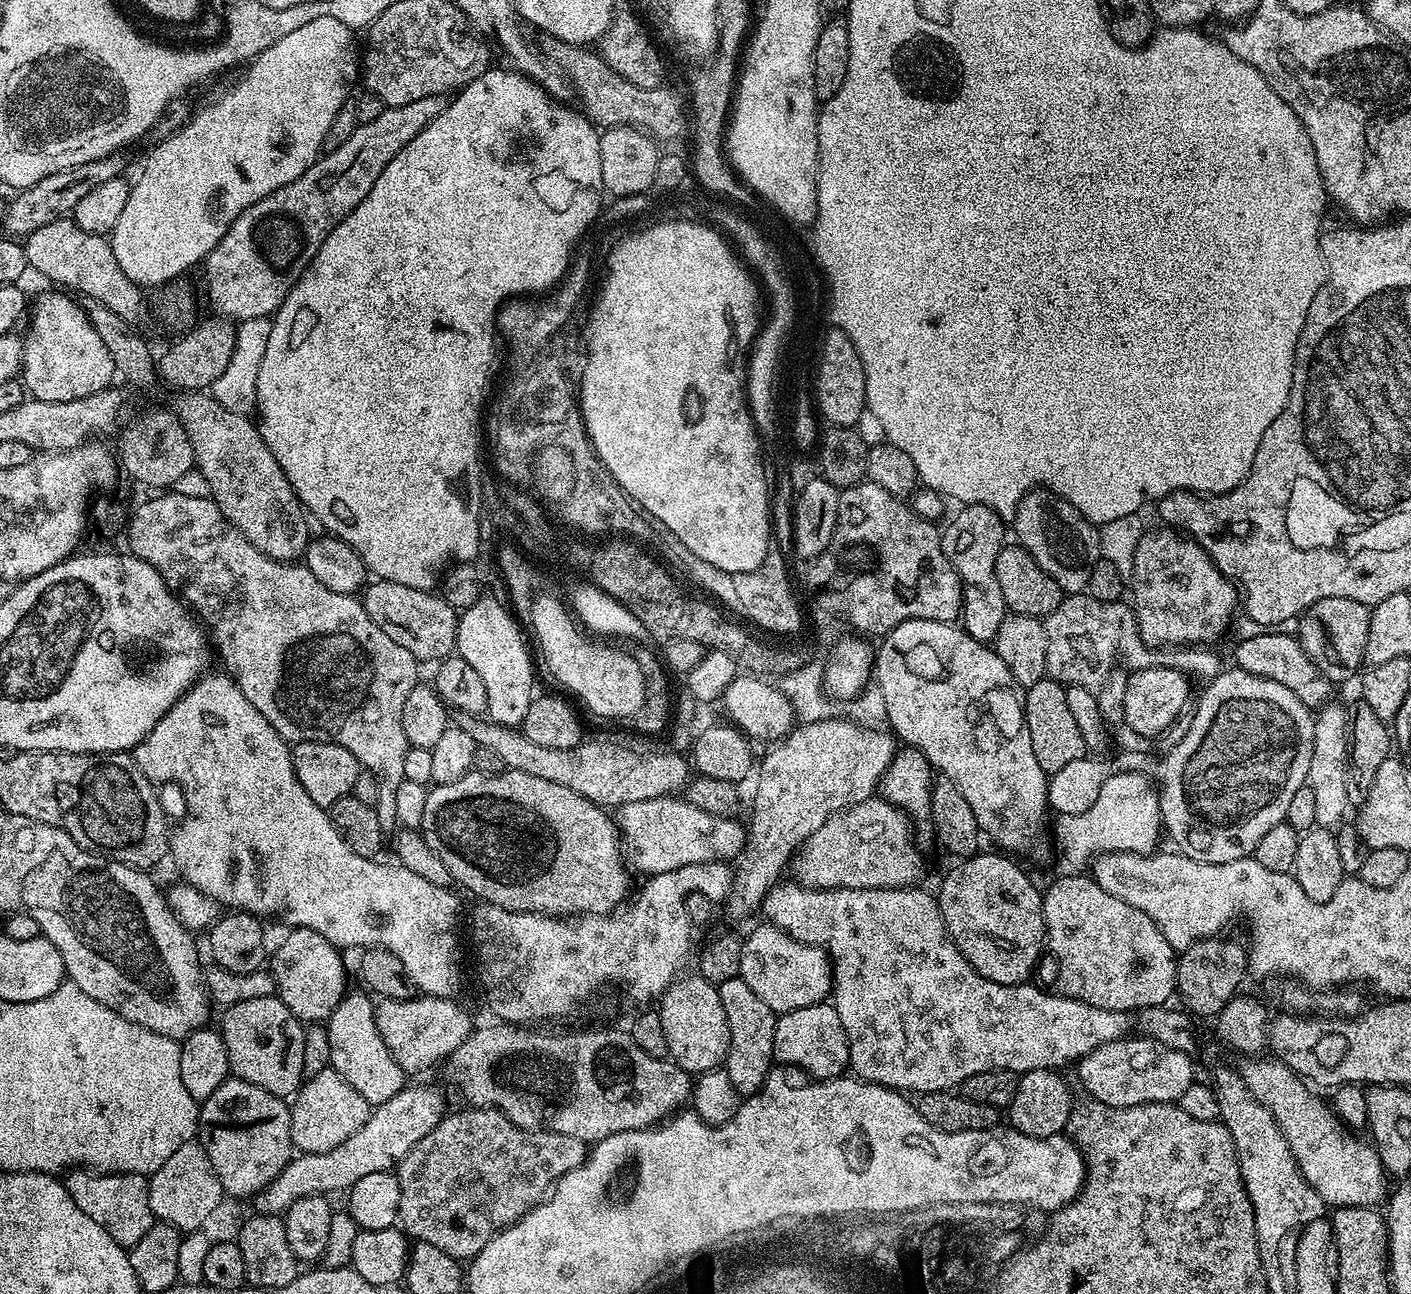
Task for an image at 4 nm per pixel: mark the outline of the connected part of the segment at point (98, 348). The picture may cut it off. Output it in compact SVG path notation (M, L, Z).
M64 290L44 292L30 304L30 320L32 329L23 337L24 353L22 354L22 383L27 395L42 402L74 402L74 398L86 398L90 394L98 394L103 388L113 383L112 376L117 375L116 367L106 348L106 342L98 338L98 330L89 322L79 303L71 300Z

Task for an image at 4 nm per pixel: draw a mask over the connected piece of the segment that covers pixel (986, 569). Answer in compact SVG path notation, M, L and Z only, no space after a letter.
M969 504L959 510L961 512L953 518L952 524L943 525L940 537L942 550L950 566L954 566L964 589L964 600L960 604L964 631L969 632L975 640L992 642L995 641L998 626L1002 624L1006 615L1002 586L998 586L996 573L996 559L1005 543L1005 521L993 508L981 504Z

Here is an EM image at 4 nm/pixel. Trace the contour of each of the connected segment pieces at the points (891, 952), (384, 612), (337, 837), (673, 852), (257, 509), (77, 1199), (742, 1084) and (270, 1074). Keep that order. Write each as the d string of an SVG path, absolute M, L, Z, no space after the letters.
M777 882L772 885L762 901L762 909L766 915L767 923L784 929L803 944L822 946L828 954L832 966L832 991L831 999L838 1010L838 1018L842 1018L842 1026L846 1030L848 1039L848 1063L851 1071L861 1080L868 1080L871 1084L883 1084L886 1088L903 1090L905 1093L923 1094L926 1092L942 1092L955 1089L964 1083L970 1074L978 1074L982 1070L991 1068L1008 1068L1017 1074L1023 1074L1035 1068L1059 1069L1059 1064L1067 1060L1079 1061L1089 1056L1095 1048L1111 1040L1119 1040L1125 1035L1130 1020L1127 1012L1111 1012L1090 1006L1081 1000L1072 1000L1068 996L1053 994L1051 991L1043 992L1035 988L1032 982L1018 984L999 984L987 980L982 974L970 966L970 962L960 953L952 935L948 932L946 922L940 913L940 902L935 895L923 892L920 886L907 888L811 888L807 884L791 882L784 884Z
M376 578L363 589L362 603L368 617L382 630L386 630L390 638L413 652L417 661L435 661L453 651L458 619L457 609L443 595L435 596L436 594L432 590L423 592L402 586L398 582Z
M201 675L200 679L184 693L184 697L157 722L154 730L150 730L148 737L134 749L136 761L149 780L160 786L173 780L174 783L181 784L185 794L188 795L188 817L177 828L175 825L170 836L170 856L171 859L180 860L180 868L185 874L183 877L194 888L207 892L214 900L218 902L225 900L226 903L232 904L228 906L233 909L251 912L261 918L281 916L288 926L314 930L337 946L366 944L365 946L388 948L404 963L404 972L417 989L437 996L455 997L456 991L460 988L460 900L455 896L455 891L438 886L434 882L426 882L426 878L414 874L414 870L405 868L399 862L379 864L381 862L379 859L357 854L345 840L344 833L336 827L331 815L317 804L313 804L302 782L298 782L292 765L292 748L289 741L278 735L270 721L248 701L246 694L242 694L242 690L231 675L208 675Z
M669 794L658 798L646 798L619 805L614 819L619 827L625 845L628 844L640 855L645 873L668 872L671 868L681 868L687 864L708 864L712 860L731 861L744 851L746 828L743 823L728 816L716 816L705 812L691 802L675 800Z
M183 392L178 396L174 415L182 422L194 446L198 472L208 483L207 491L224 517L231 521L255 548L275 560L295 561L303 557L310 533L304 521L306 509L290 486L282 466L251 419L226 410L211 394Z
M88 1170L83 1171L67 1173L66 1187L76 1205L90 1214L94 1222L101 1224L122 1245L131 1246L146 1238L154 1223L148 1197L149 1177L139 1172L93 1174Z
M742 979L721 980L718 987L722 1006L726 1010L726 1018L728 1019L726 1067L736 1089L741 1093L751 1094L764 1083L764 1079L768 1077L769 1068L773 1067L774 1064L772 1043L774 1042L777 1013L772 1012L770 1006L766 1006L766 1002L762 1002L762 998L758 998L758 994L754 994L754 990L750 990L750 986L746 986L746 982Z
M276 994L246 998L246 1002L227 1005L225 1012L228 1013L224 1016L222 1035L228 1046L232 1072L239 1079L254 1082L275 1096L291 1097L306 1079L306 1028L301 1017L295 1016Z

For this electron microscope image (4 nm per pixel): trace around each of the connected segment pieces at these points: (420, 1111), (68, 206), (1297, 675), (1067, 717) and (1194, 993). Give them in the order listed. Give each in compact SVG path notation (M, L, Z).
M420 1084L417 1088L405 1086L388 1101L375 1105L368 1121L362 1125L342 1146L334 1146L334 1150L325 1152L305 1152L293 1155L292 1159L261 1192L254 1197L257 1213L274 1216L287 1213L294 1202L307 1196L324 1196L328 1192L351 1190L358 1178L366 1178L366 1174L387 1172L401 1163L408 1151L446 1115L444 1096L436 1088L427 1088Z
M125 151L111 152L106 158L95 159L94 162L79 163L78 166L56 171L54 174L39 179L26 189L21 189L6 210L4 226L12 236L27 236L36 229L48 225L71 213L96 185L119 179L125 175L128 166L128 155Z
M1260 630L1257 636L1248 636L1236 648L1235 667L1255 676L1262 676L1267 680L1282 682L1304 704L1309 706L1323 706L1329 703L1333 681L1320 671L1319 666L1306 654L1304 645L1295 635L1284 630Z
M1045 678L1034 682L1034 686L1025 691L1024 709L1026 730L1030 730L1030 746L1034 746L1034 758L1038 758L1038 766L1042 766L1045 774L1053 774L1061 770L1062 766L1086 756L1088 743L1084 741L1078 722L1074 722L1074 713L1070 710L1068 701L1068 688L1059 680Z
M1210 936L1183 949L1178 956L1176 987L1185 1004L1196 1014L1215 1017L1241 991L1244 972L1249 971L1248 949L1242 943Z

